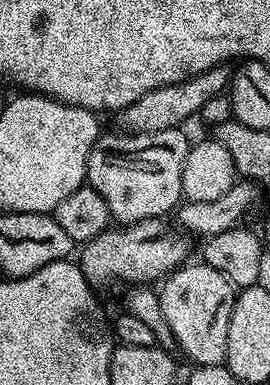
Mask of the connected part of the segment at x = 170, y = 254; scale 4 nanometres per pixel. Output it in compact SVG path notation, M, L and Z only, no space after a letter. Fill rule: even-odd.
M149 218L138 222L135 226L111 228L85 243L81 247L80 265L90 285L101 288L101 286L110 286L113 282L150 284L153 283L153 278L161 279L177 270L187 261L188 238L185 233L179 232L173 225L170 227L168 223L169 221L161 218Z

